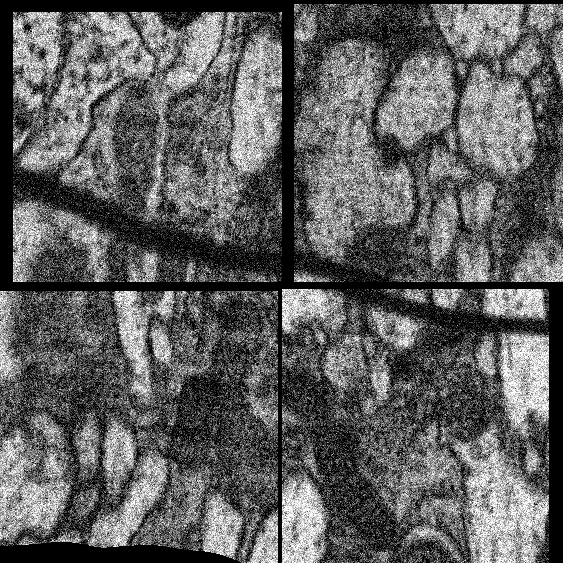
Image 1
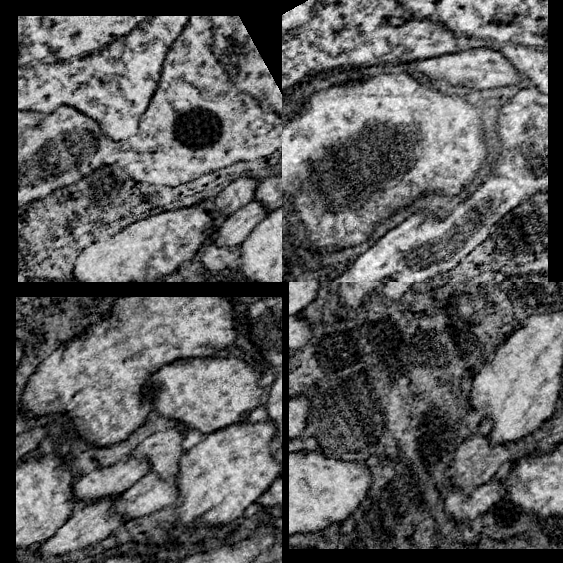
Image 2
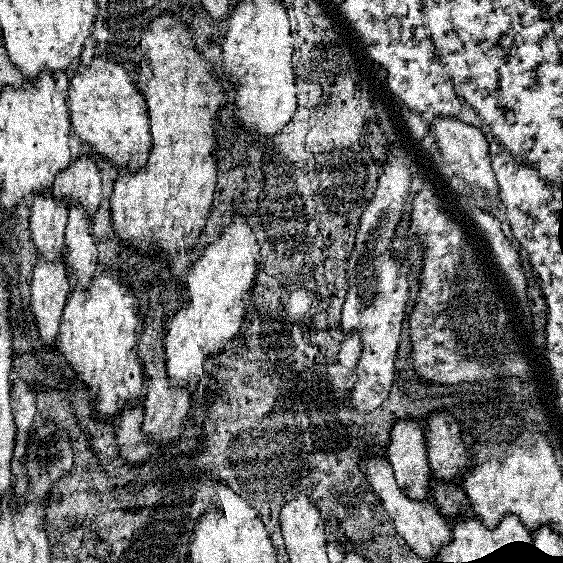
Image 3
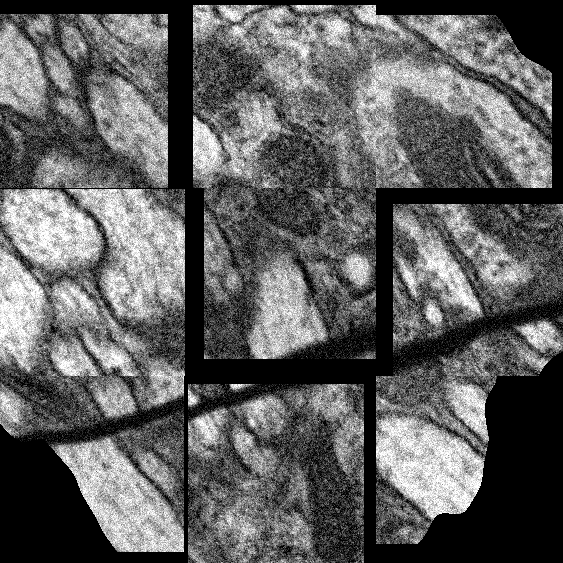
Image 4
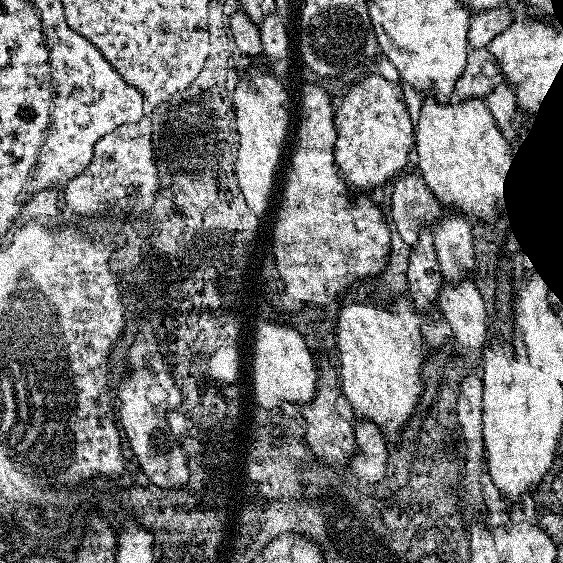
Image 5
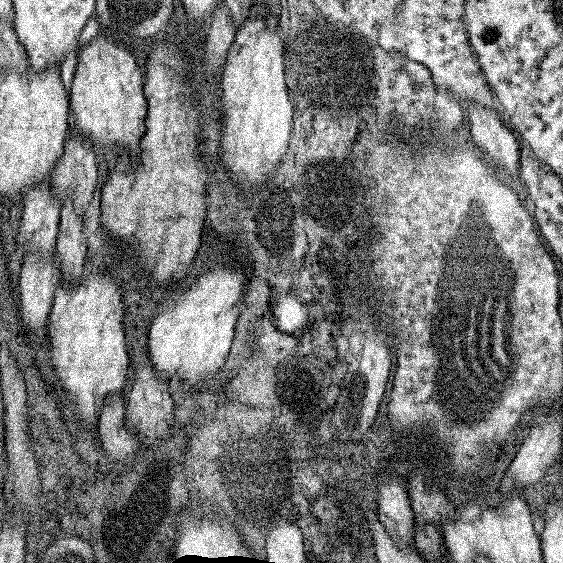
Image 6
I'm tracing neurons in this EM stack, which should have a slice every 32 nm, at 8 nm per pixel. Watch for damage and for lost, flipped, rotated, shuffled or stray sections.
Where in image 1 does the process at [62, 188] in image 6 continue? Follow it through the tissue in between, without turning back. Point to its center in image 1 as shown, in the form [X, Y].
[449, 164]

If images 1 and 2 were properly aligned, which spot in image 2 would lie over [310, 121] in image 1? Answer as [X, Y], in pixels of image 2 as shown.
[142, 306]

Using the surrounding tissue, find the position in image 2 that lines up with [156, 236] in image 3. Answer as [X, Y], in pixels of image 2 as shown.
[70, 417]

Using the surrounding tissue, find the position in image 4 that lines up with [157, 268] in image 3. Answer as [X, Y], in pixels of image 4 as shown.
[179, 319]

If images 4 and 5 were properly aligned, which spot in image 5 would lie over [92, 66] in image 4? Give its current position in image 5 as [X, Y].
[247, 58]

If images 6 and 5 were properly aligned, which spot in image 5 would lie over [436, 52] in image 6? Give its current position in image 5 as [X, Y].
[84, 127]

